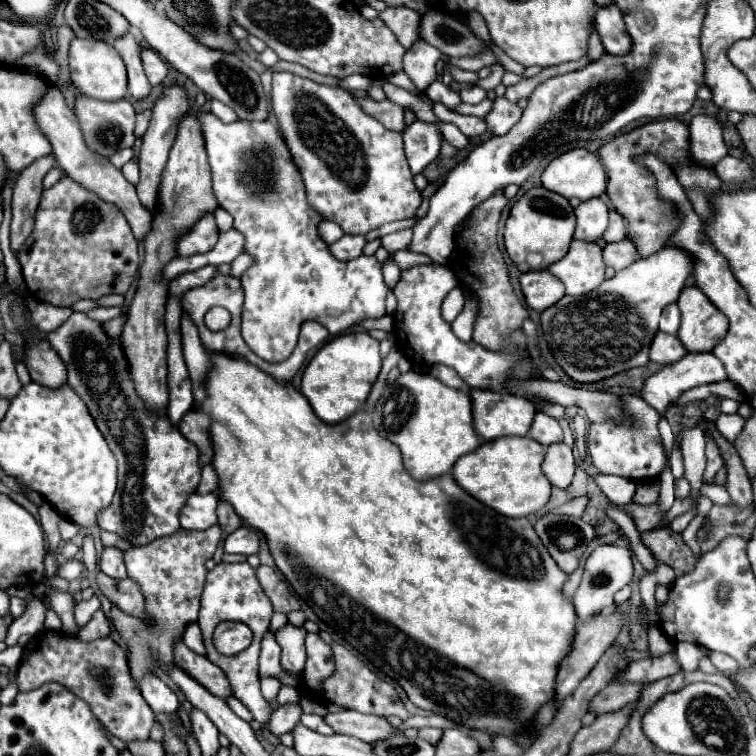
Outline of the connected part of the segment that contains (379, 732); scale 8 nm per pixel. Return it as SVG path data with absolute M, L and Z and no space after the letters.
M337 712L337 714L327 714L325 722L337 732L345 736L355 736L363 742L375 742L375 740L385 740L395 734L395 726L389 724L389 720L381 716L369 716L369 714L359 714L359 712Z

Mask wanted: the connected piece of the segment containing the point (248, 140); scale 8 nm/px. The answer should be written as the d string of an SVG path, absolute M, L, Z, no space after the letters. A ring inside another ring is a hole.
M201 110L197 112L197 116L203 128L209 166L213 172L213 190L219 206L231 212L231 216L235 218L233 228L243 232L247 240L247 252L255 256L255 264L251 266L251 270L241 276L241 284L245 290L241 332L249 348L267 362L281 362L291 356L297 344L299 326L305 320L315 320L323 324L333 336L337 336L363 318L385 316L385 298L389 294L389 288L383 282L381 264L373 256L359 256L351 262L341 262L331 256L327 244L317 232L321 218L307 204L301 174L291 162L291 154L277 128L269 120L237 120L231 124L223 124L213 114L203 114Z

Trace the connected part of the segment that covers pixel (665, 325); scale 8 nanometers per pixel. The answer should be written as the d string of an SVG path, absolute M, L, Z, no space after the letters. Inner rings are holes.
M669 304L669 306L663 310L661 322L659 322L659 330L661 330L661 332L667 332L667 334L671 334L671 336L677 336L679 324L681 324L681 314L679 314L677 304Z

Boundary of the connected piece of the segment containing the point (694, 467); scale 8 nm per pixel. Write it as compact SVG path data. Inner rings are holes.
M699 428L685 432L681 452L683 452L683 460L685 460L685 478L691 482L691 486L693 486L691 496L695 498L695 496L699 496L701 476L705 470L705 440L701 438Z

